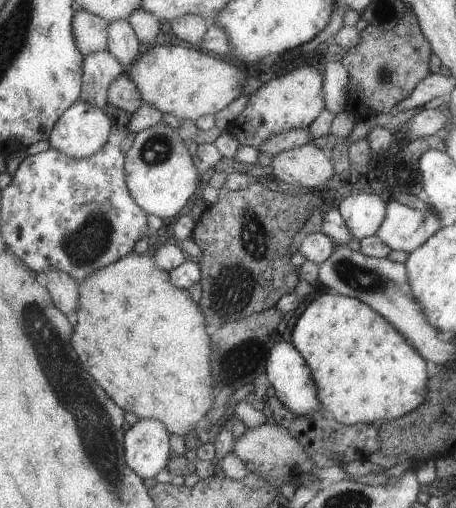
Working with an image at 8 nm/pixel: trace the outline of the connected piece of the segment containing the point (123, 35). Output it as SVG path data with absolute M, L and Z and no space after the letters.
M128 21L109 22L108 51L121 61L122 67L130 67L142 50L142 44Z

